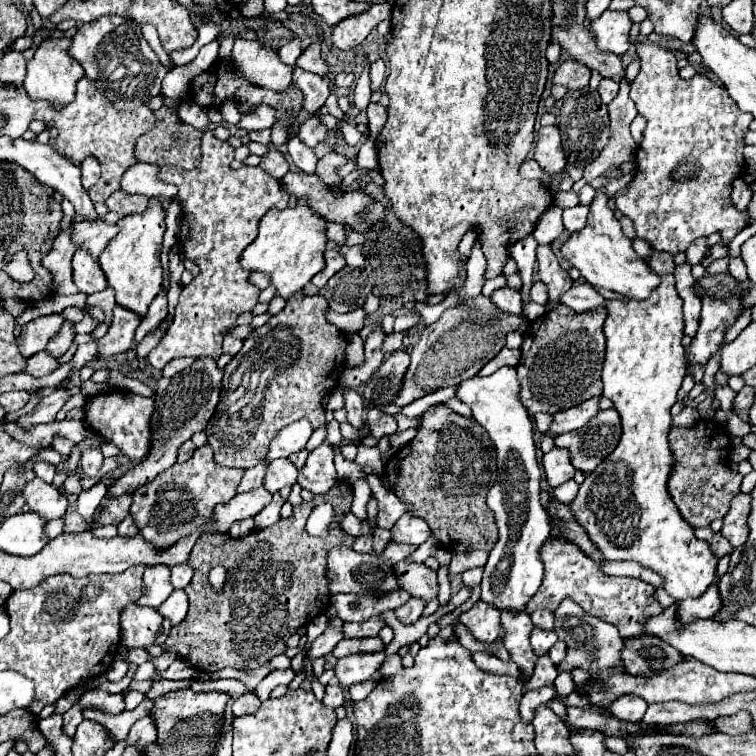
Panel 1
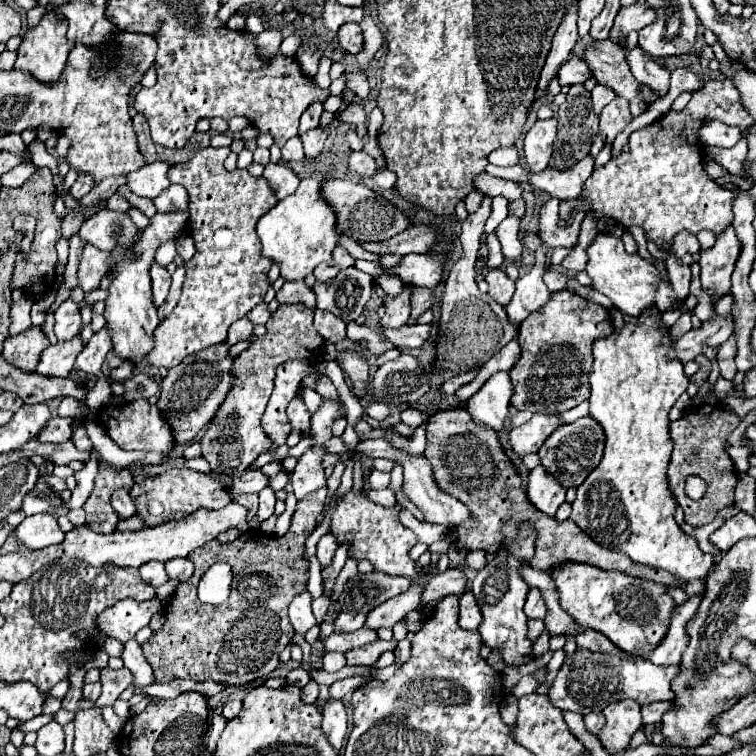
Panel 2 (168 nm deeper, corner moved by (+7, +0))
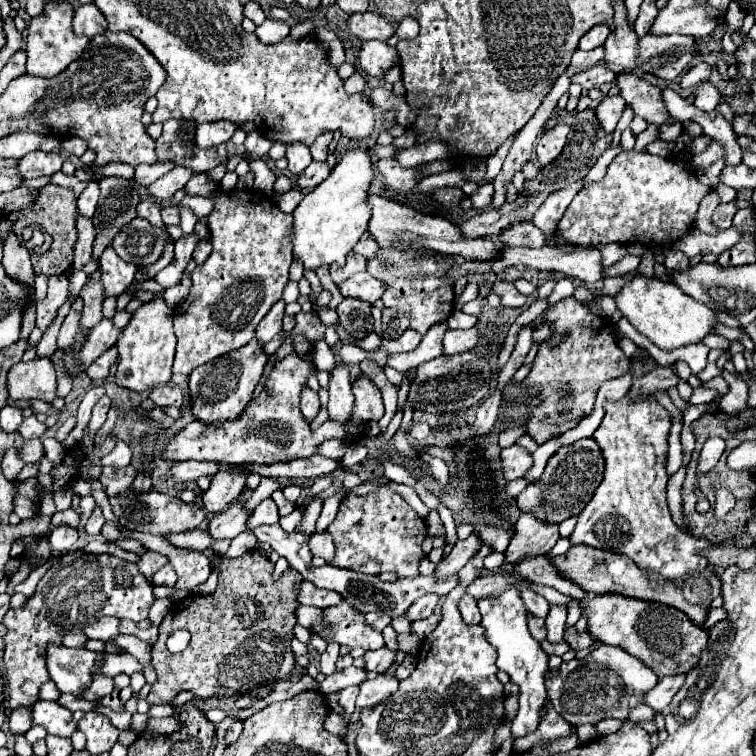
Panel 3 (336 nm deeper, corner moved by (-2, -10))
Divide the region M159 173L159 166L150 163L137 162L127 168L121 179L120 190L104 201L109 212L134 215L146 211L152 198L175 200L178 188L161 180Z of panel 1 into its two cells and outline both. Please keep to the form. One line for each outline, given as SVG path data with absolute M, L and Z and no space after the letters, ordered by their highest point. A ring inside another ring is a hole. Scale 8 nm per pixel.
M137 162L127 170L121 179L121 188L129 194L139 194L144 197L170 198L175 200L178 188L172 183L166 183L159 177L160 168L150 163Z
M117 190L104 201L109 212L117 212L121 215L134 215L143 213L149 207L149 198L139 194L129 194L123 190Z

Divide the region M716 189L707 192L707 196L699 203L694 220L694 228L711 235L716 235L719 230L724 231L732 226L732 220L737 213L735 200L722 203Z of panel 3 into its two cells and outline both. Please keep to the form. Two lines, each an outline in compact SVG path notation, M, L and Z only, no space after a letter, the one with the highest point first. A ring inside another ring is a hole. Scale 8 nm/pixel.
M715 188L710 192L707 192L707 196L699 203L698 211L694 220L694 228L711 235L719 233L720 229L717 229L717 227L711 223L711 217L715 208L722 203L719 199L719 193L717 193Z
M735 200L728 203L720 203L713 212L711 223L717 227L717 229L724 231L732 226L732 220L737 210L739 209L737 209L735 205Z

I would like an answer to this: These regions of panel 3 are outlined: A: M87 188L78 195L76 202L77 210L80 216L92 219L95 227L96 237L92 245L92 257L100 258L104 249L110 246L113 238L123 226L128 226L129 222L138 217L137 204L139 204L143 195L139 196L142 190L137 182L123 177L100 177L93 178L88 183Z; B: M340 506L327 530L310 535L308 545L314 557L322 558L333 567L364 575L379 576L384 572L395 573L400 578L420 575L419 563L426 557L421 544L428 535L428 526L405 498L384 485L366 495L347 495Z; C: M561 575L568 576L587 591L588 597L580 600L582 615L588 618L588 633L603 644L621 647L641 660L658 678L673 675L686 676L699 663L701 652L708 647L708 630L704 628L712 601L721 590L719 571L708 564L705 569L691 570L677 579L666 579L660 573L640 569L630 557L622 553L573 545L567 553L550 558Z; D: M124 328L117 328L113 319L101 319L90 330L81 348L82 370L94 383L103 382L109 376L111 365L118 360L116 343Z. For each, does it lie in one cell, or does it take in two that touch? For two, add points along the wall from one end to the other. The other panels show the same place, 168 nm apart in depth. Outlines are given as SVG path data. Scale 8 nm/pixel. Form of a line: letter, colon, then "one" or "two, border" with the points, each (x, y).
A: two, border (98, 179), (99, 194), (92, 218)
B: two, border (327, 530), (333, 541), (333, 555), (329, 560), (330, 562)
C: two, border (588, 595), (615, 593), (668, 604), (678, 608), (694, 624), (703, 628)
D: two, border (115, 346), (105, 350), (86, 370)

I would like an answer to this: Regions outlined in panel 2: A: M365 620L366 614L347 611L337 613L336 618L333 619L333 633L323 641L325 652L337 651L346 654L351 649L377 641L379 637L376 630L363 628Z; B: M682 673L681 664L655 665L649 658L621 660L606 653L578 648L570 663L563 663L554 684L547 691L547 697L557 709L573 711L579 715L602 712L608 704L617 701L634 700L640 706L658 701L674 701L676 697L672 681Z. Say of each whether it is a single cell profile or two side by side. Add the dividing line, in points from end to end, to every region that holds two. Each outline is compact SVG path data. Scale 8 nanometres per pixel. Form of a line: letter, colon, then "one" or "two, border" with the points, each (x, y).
A: two, border (362, 628), (346, 632), (333, 632)
B: one

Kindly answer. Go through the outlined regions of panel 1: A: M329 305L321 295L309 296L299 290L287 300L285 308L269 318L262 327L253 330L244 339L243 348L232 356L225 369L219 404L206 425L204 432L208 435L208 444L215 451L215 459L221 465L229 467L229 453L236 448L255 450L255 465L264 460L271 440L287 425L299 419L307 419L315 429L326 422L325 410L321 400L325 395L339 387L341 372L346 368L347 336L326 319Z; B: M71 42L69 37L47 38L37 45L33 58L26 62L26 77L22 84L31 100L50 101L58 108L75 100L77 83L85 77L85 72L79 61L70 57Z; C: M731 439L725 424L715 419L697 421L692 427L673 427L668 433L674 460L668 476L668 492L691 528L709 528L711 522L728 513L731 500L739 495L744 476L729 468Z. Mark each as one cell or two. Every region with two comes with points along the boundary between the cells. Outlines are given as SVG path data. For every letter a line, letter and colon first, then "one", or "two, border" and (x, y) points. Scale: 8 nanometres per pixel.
A: one
B: one
C: one

